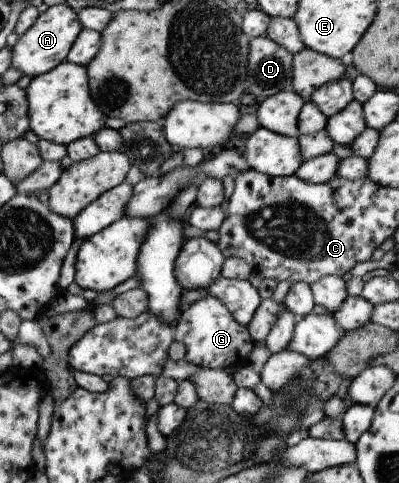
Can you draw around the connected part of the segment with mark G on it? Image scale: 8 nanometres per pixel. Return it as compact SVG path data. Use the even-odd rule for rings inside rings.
M207 293L191 303L188 309L181 310L173 329L173 339L184 344L184 360L199 365L204 370L224 367L238 370L247 365L247 355L254 341L249 336L246 326L236 323L226 306L213 295Z

